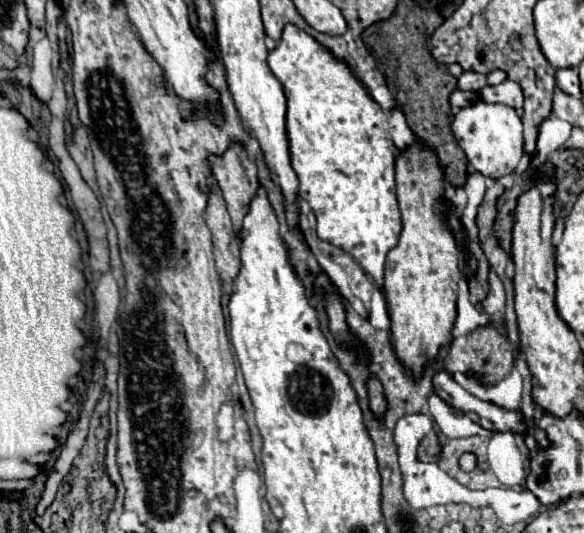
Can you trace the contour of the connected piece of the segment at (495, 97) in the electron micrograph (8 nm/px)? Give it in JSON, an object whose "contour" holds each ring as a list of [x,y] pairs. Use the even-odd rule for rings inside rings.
{"contour":[[[506,79],[504,83],[500,85],[486,85],[482,91],[480,91],[480,97],[486,101],[486,103],[504,103],[512,109],[522,109],[522,103],[524,103],[524,97],[522,97],[522,89],[518,87],[518,83]]]}

